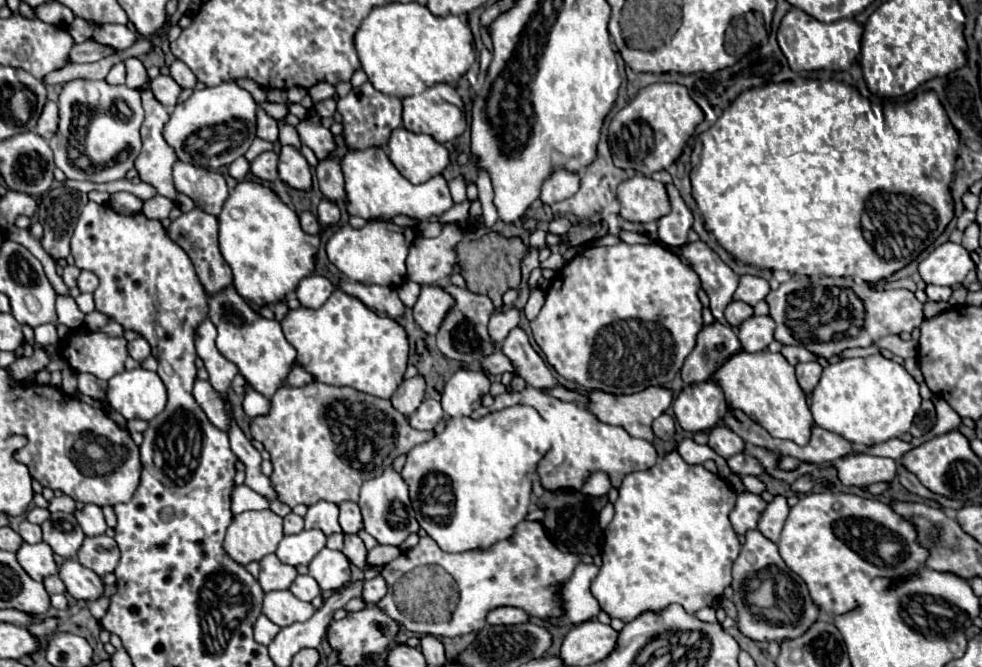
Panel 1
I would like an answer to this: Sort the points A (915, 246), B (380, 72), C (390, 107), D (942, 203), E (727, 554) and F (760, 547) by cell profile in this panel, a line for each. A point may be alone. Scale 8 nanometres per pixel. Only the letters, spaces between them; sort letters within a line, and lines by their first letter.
A D
B
C
E
F

